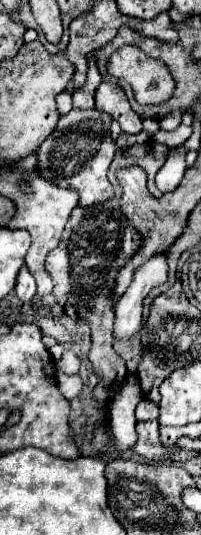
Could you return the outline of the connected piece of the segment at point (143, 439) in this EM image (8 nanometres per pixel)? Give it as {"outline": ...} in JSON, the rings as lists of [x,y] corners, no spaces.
{"outline":[[[138,421],[136,423],[136,431],[138,431],[138,441],[132,447],[132,451],[140,457],[144,457],[148,463],[160,463],[160,461],[172,461],[172,453],[174,449],[168,449],[160,443],[158,439],[158,429],[156,429],[156,421]]]}

